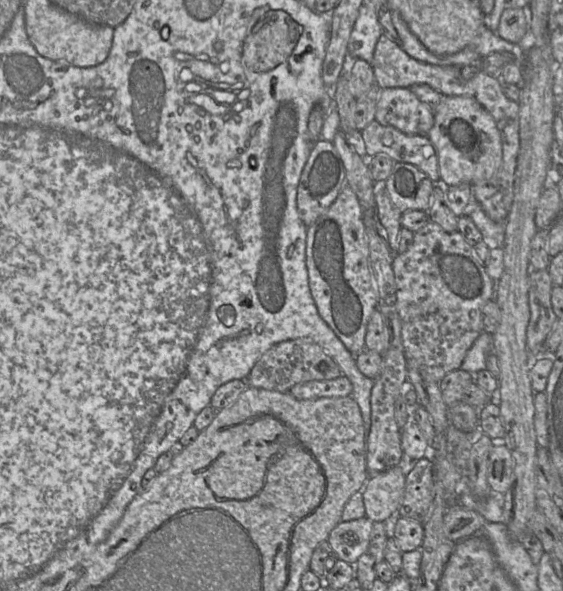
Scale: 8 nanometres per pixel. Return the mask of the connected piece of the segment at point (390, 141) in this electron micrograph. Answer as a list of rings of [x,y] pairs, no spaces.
[[[376,120],[367,125],[361,134],[365,144],[366,158],[377,154],[388,155],[395,162],[413,164],[424,172],[432,182],[443,185],[440,182],[437,149],[427,135],[408,135],[392,126],[383,126]]]

